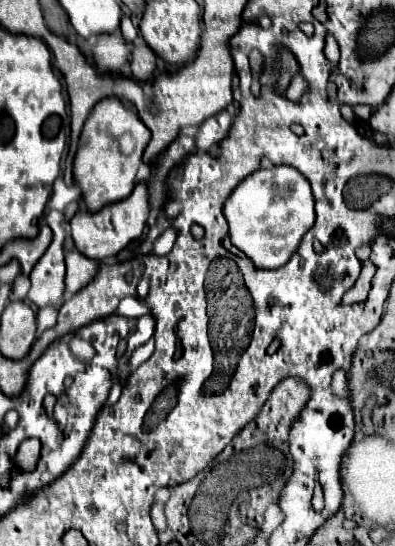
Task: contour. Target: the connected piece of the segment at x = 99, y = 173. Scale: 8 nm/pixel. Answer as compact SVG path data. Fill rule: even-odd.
M107 96L95 104L91 110L77 148L77 156L73 162L73 176L83 188L83 198L89 212L97 212L111 202L119 202L127 198L135 186L137 170L143 162L143 150L151 138L149 128L139 120L139 114L133 104L119 100L117 96ZM131 134L135 140L135 150L131 154L123 154L119 150L119 136Z

